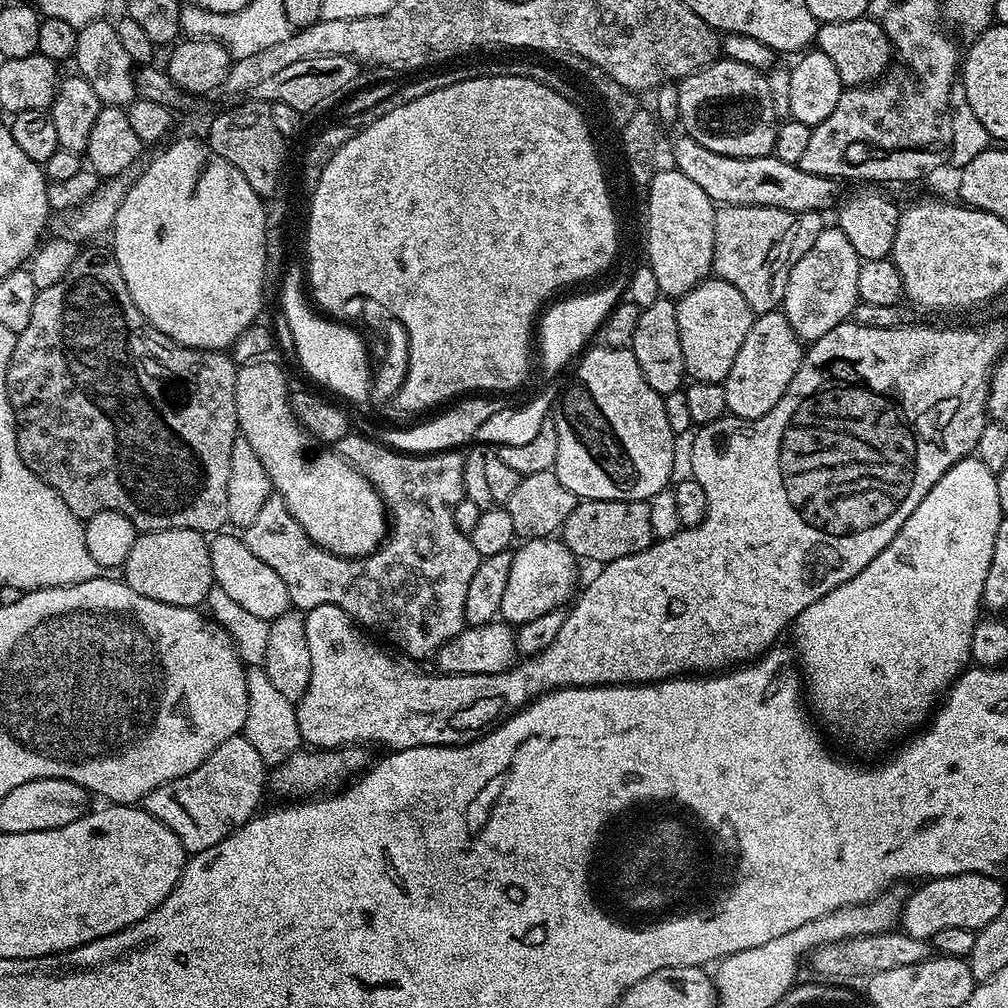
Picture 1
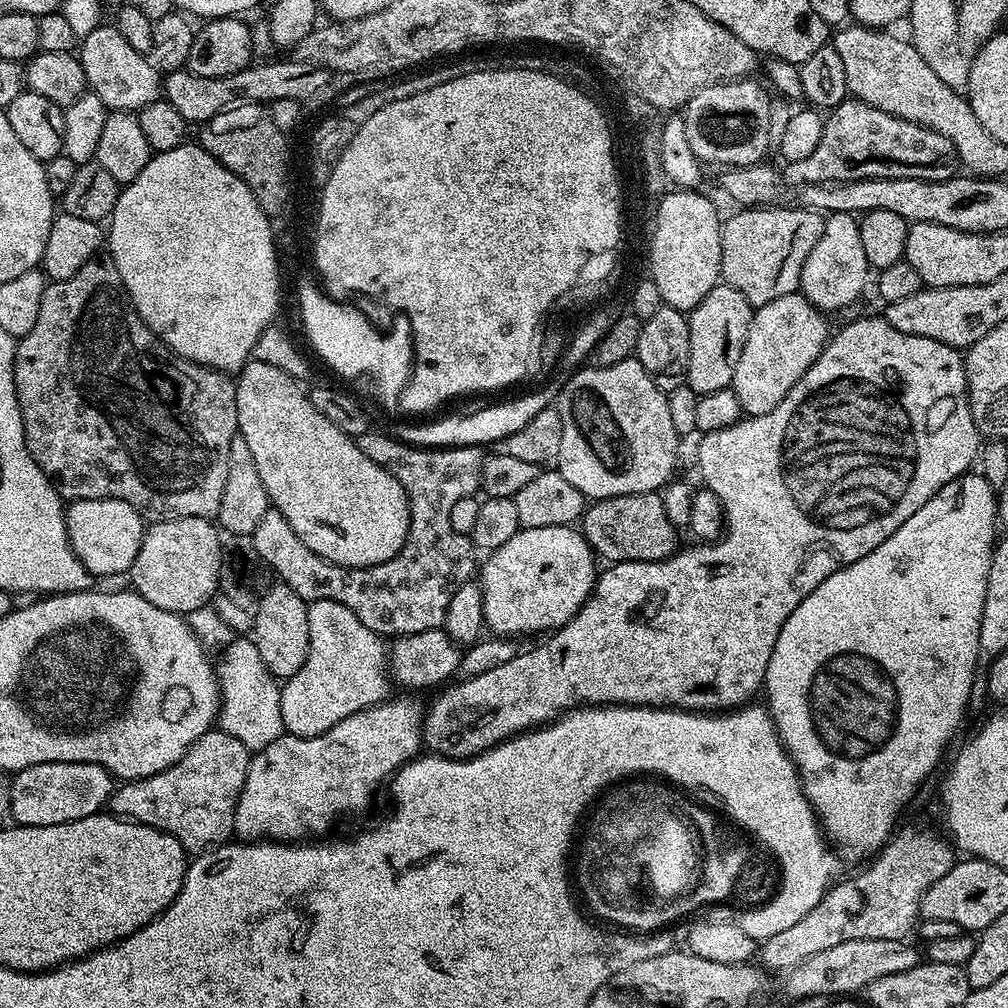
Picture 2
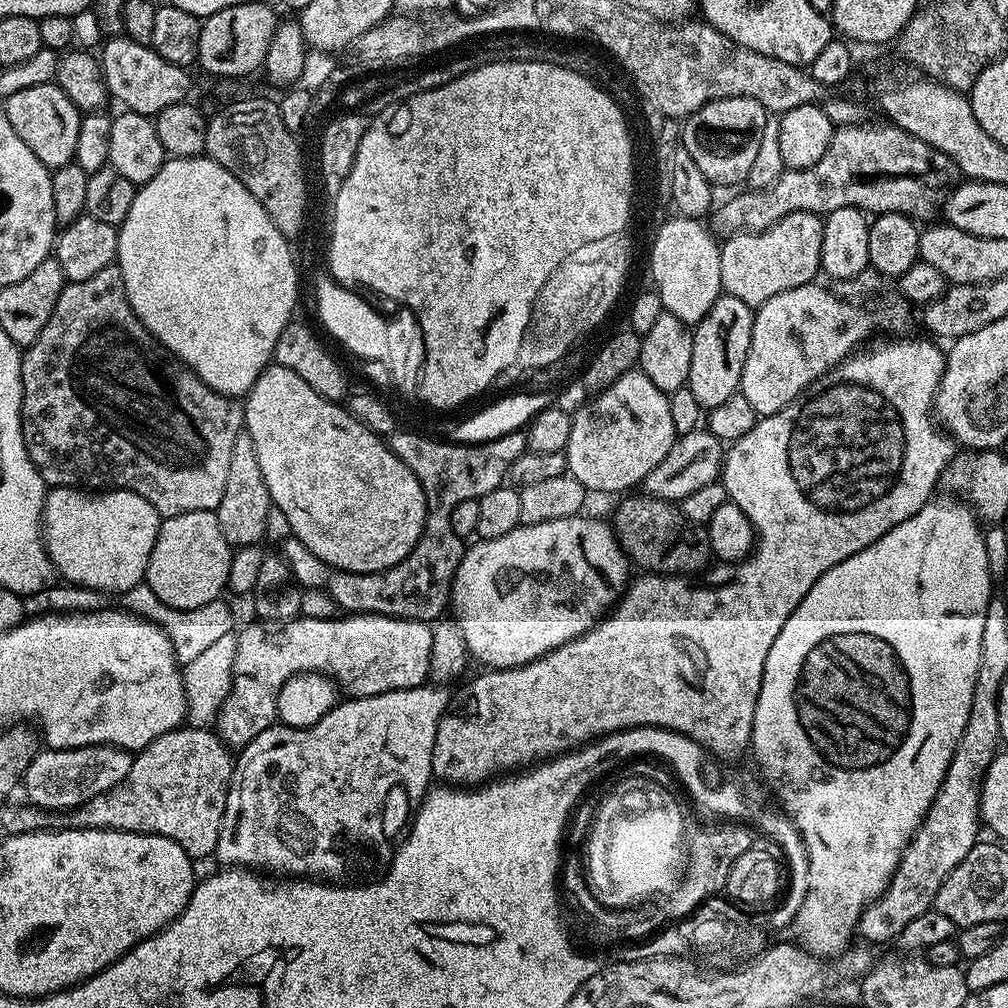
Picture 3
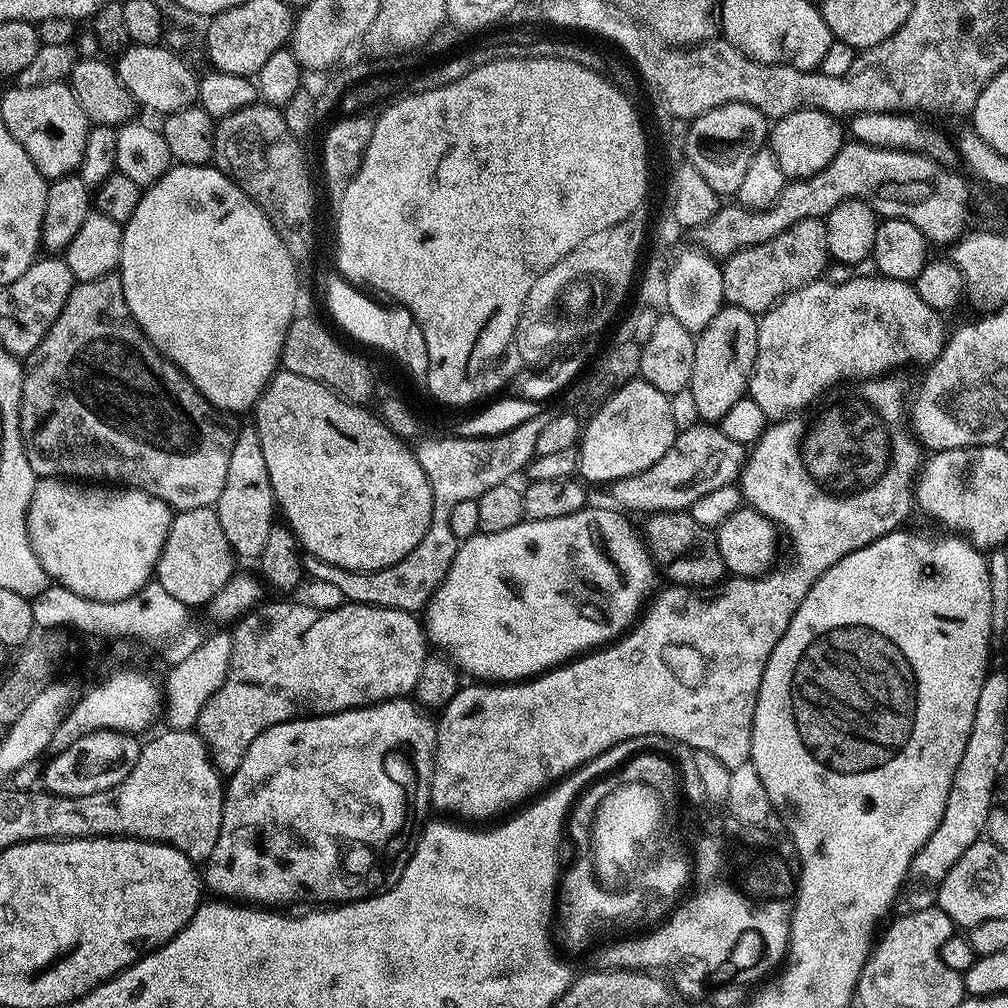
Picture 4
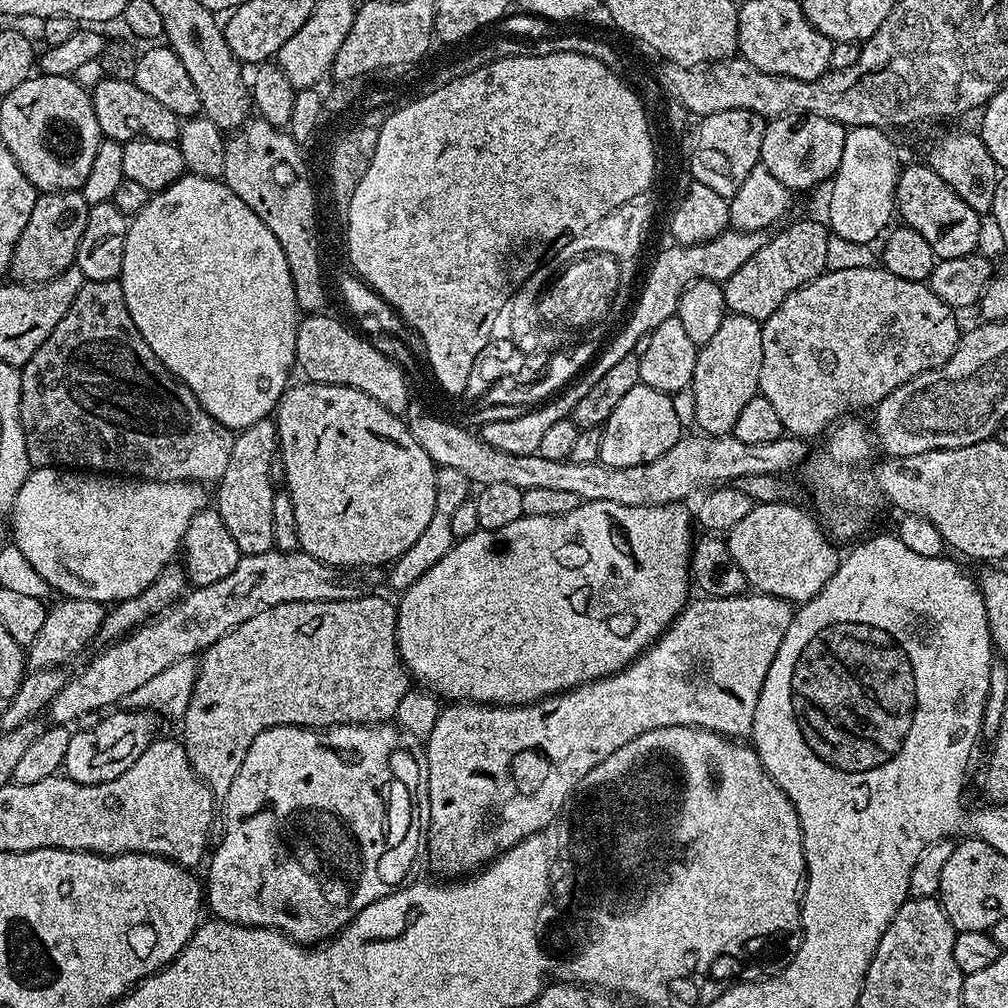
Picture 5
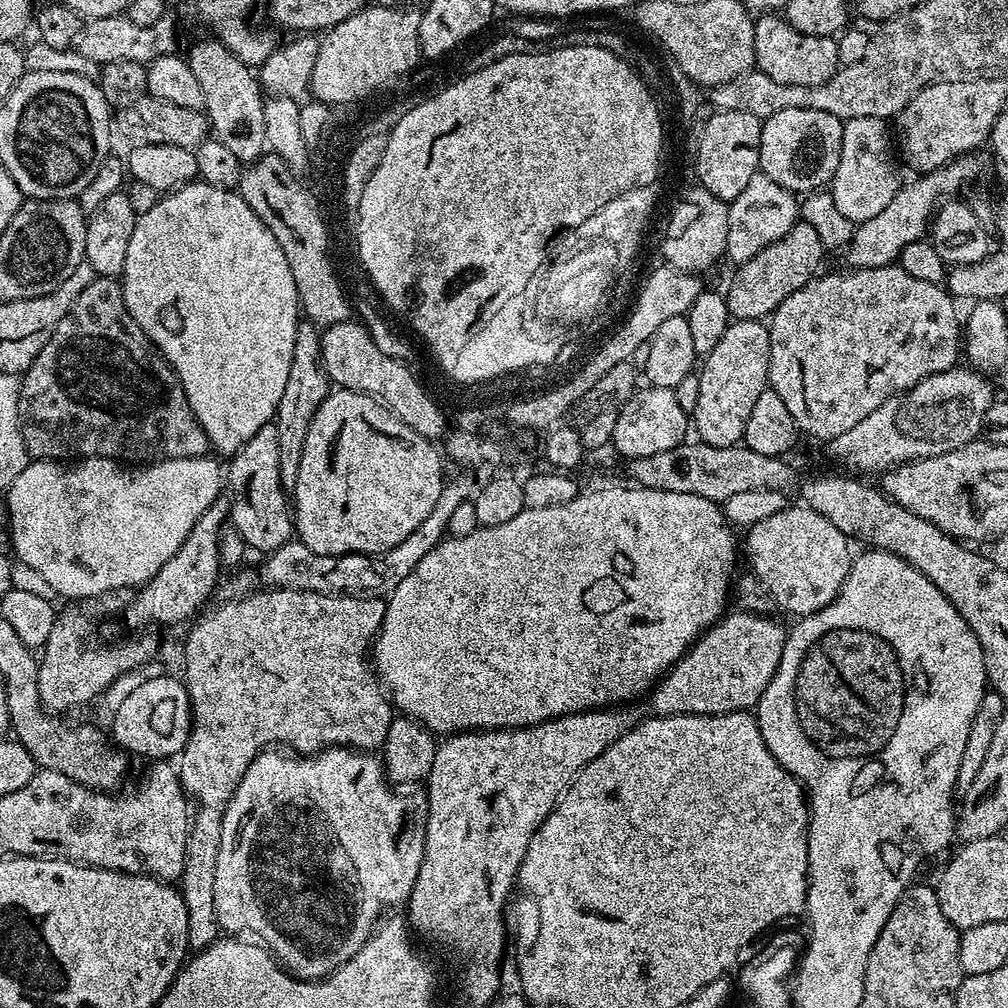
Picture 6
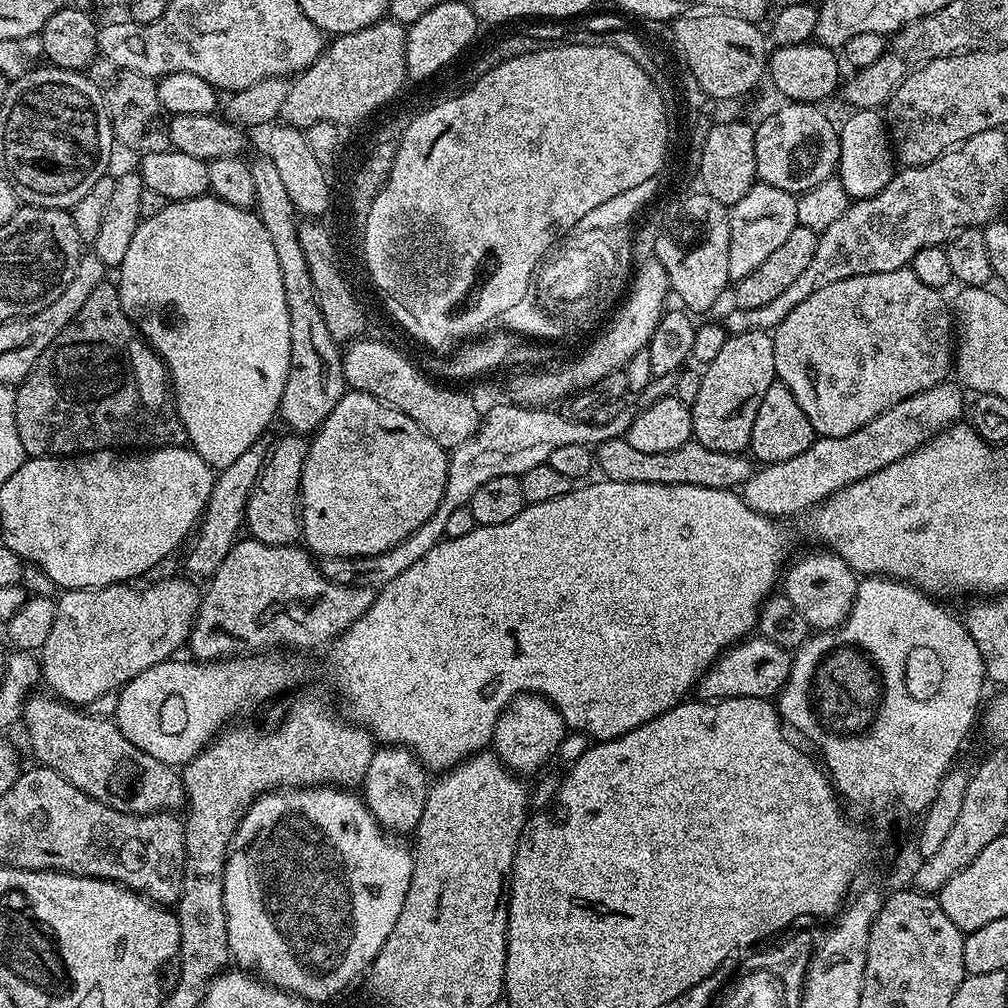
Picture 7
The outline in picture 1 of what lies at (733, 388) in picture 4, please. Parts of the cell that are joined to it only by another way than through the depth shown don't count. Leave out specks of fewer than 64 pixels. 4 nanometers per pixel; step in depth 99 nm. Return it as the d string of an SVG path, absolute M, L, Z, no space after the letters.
M709 278L679 297L676 309L685 373L693 381L723 384L726 374L730 374L730 366L734 366L734 357L742 347L746 334L750 334L754 314L746 298L742 298L742 294L738 294L730 282Z

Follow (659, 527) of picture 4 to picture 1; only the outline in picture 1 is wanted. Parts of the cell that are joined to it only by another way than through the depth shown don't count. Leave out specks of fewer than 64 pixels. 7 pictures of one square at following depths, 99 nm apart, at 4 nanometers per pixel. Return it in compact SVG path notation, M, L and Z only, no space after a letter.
M580 500L570 510L562 529L564 544L573 556L597 560L603 566L618 558L638 554L654 542L650 530L650 506L647 500Z

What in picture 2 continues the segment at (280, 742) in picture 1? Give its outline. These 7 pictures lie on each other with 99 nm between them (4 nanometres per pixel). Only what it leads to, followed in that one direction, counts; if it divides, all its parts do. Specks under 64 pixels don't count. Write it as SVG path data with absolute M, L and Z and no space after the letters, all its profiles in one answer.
M235 637L223 649L220 664L216 666L221 707L218 711L218 726L221 731L238 738L250 752L265 749L282 736L281 694L279 683L262 662L258 648L251 637Z

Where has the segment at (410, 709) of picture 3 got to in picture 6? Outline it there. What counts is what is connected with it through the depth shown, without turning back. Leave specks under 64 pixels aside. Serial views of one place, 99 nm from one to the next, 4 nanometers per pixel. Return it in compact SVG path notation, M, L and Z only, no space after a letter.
M325 748L323 752L314 752L311 754L297 754L291 750L265 750L257 754L254 762L250 762L250 766L246 770L242 782L238 782L238 786L234 790L234 794L230 798L230 802L226 806L224 817L222 818L222 838L220 839L218 858L214 866L214 914L218 914L218 922L221 929L228 934L248 934L244 932L253 932L256 935L253 937L276 957L276 961L279 962L280 967L284 968L292 976L297 976L299 980L327 980L328 975L334 970L338 970L346 962L350 962L350 958L354 958L354 954L358 954L358 950L362 950L362 946L371 938L372 933L376 931L378 925L381 923L382 917L385 915L384 904L403 905L407 901L409 894L412 892L414 882L418 878L418 870L422 866L424 821L426 816L422 811L421 801L419 804L418 801L411 800L408 796L399 796L395 791L399 792L390 783L383 763L375 755L359 751L355 748Z

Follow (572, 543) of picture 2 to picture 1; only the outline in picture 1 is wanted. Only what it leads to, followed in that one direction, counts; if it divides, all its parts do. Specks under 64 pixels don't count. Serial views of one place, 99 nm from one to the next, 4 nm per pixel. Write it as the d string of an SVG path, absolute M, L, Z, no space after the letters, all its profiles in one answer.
M563 539L526 540L519 546L520 549L517 547L512 552L510 579L506 582L506 594L502 594L500 607L500 616L512 626L528 624L550 610L564 608L577 591L578 560L564 544Z

